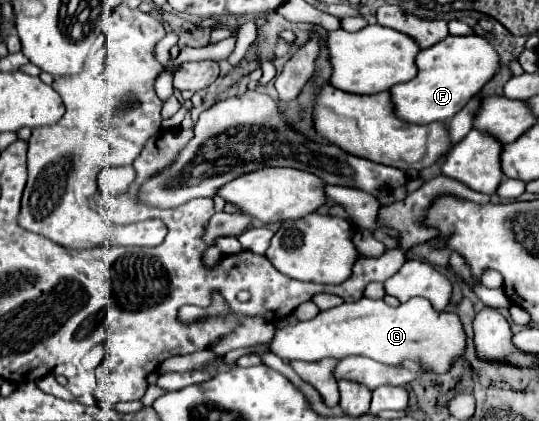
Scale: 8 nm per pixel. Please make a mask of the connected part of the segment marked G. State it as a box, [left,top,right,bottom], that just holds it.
[270,297,466,373]

